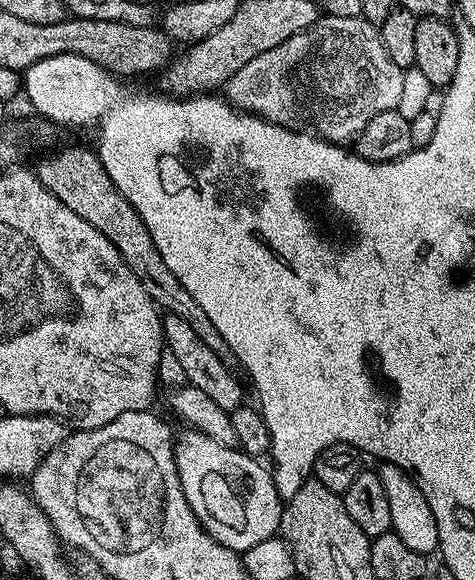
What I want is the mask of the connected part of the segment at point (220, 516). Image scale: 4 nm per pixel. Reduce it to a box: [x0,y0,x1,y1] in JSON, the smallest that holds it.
[176,429,283,552]

